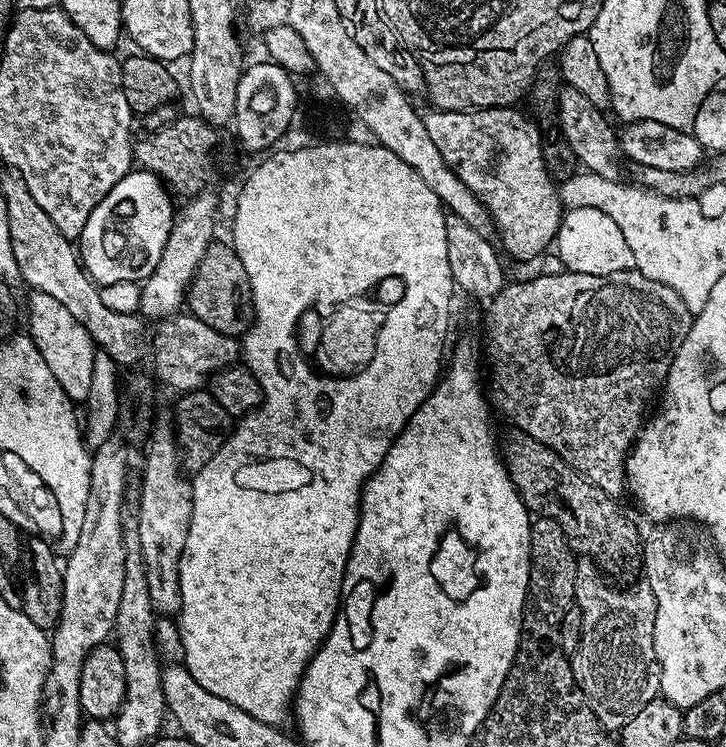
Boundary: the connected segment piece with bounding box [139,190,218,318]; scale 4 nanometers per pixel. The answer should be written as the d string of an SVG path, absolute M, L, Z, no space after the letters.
M212 190L200 192L187 201L184 209L175 213L170 238L166 242L166 250L162 250L162 258L158 258L158 266L152 275L143 281L140 290L139 311L145 317L167 318L181 311L192 284L194 274L206 254L206 250L214 243L217 217L217 193Z

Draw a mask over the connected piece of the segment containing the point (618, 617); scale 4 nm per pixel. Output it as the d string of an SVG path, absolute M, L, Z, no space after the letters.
M584 558L577 563L574 604L582 614L582 634L578 646L570 653L570 659L573 676L594 714L606 729L619 730L629 718L638 714L638 710L642 710L642 706L660 696L660 663L654 646L656 599L647 582L632 584L629 588L615 588L608 583L612 583L609 577L591 560Z

